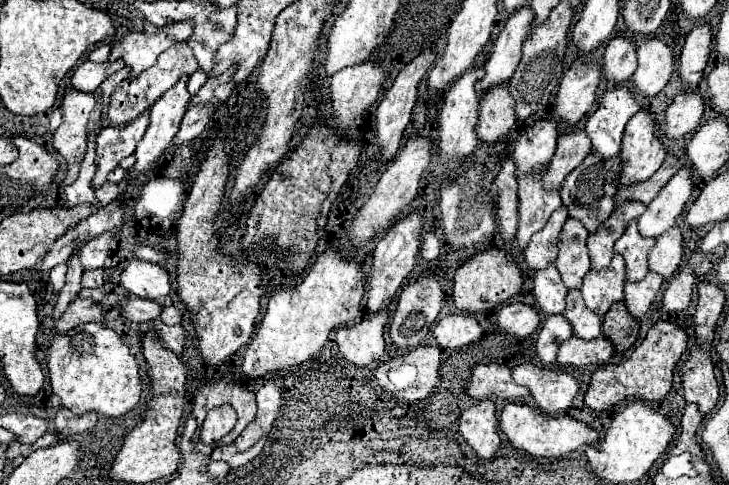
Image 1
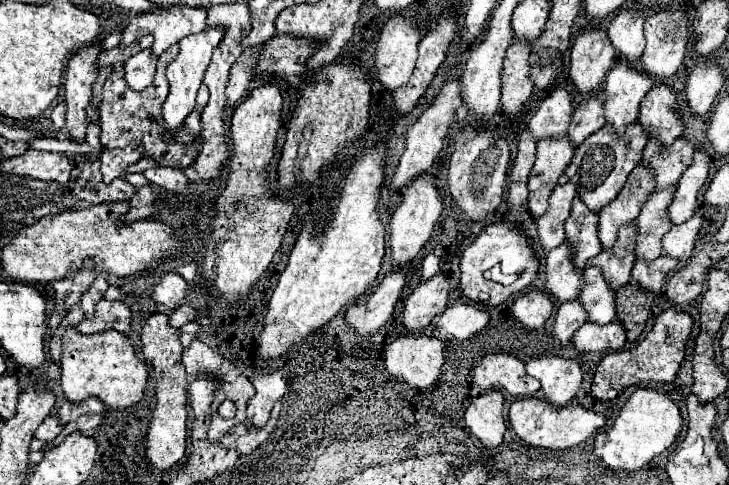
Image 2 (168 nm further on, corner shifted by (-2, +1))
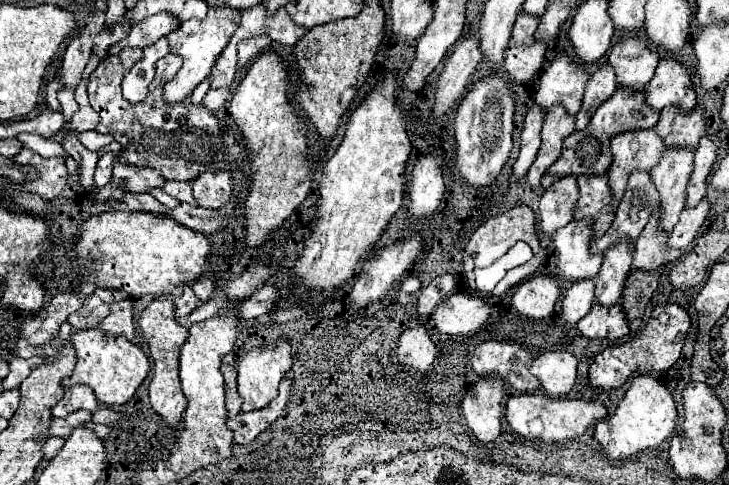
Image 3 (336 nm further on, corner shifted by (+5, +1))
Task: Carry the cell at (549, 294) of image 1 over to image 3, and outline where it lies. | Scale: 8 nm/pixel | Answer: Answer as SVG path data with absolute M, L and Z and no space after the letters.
M591 219L571 221L559 229L553 237L553 257L557 265L557 277L567 283L577 283L593 279L599 273L601 255L589 253L591 239Z

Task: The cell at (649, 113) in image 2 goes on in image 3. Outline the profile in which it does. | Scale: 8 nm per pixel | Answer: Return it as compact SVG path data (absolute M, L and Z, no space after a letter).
M675 57L659 61L657 71L645 89L645 103L657 113L669 105L681 109L681 113L687 113L697 105L689 71Z

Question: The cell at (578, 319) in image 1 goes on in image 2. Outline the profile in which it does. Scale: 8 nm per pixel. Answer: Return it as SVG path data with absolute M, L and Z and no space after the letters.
M586 267L584 279L586 279L586 287L580 293L580 301L590 315L590 321L598 325L610 323L616 317L614 289L608 283L604 285L602 281L604 277L598 267Z

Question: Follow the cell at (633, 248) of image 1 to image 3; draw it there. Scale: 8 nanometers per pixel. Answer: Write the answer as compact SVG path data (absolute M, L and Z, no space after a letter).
M665 147L657 167L649 171L653 185L659 191L659 227L667 233L679 221L679 213L685 205L685 185L693 171L693 153L687 149Z

